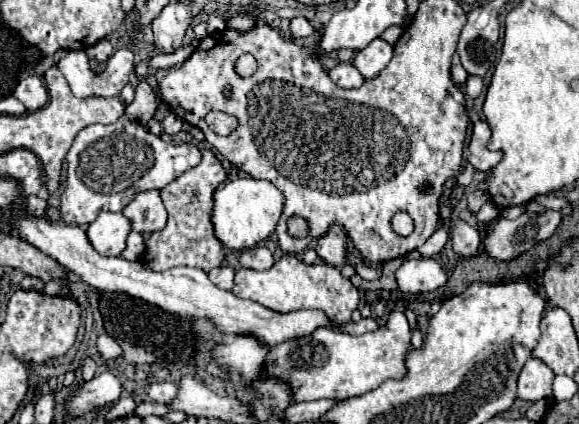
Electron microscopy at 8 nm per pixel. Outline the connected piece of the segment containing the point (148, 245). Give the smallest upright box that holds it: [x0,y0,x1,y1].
[143,150,227,272]

